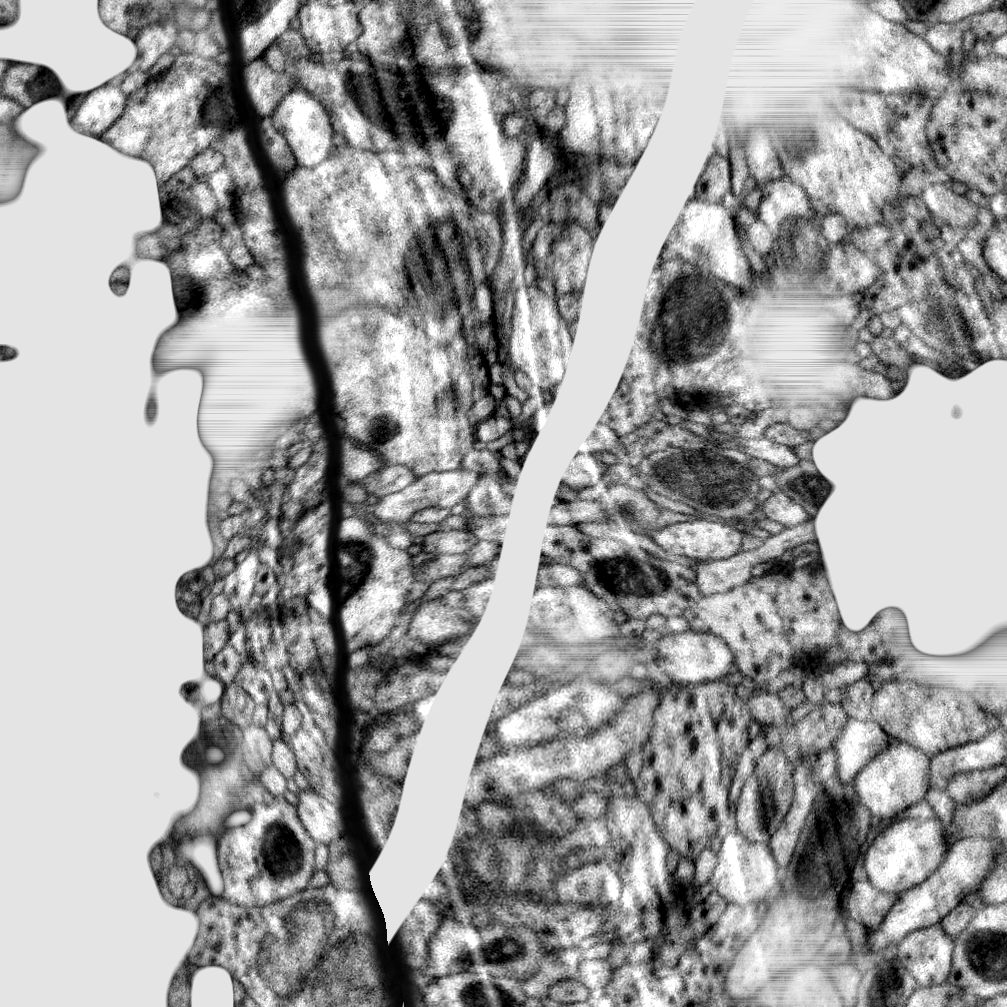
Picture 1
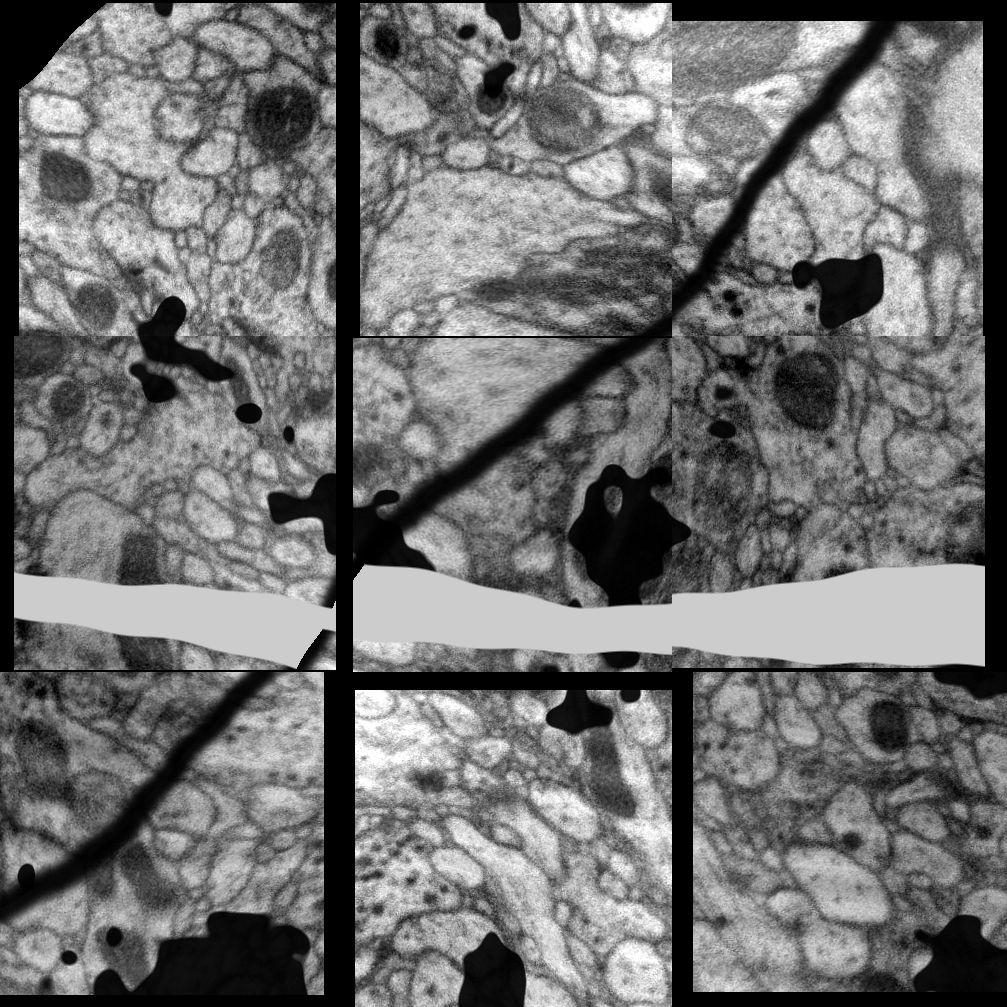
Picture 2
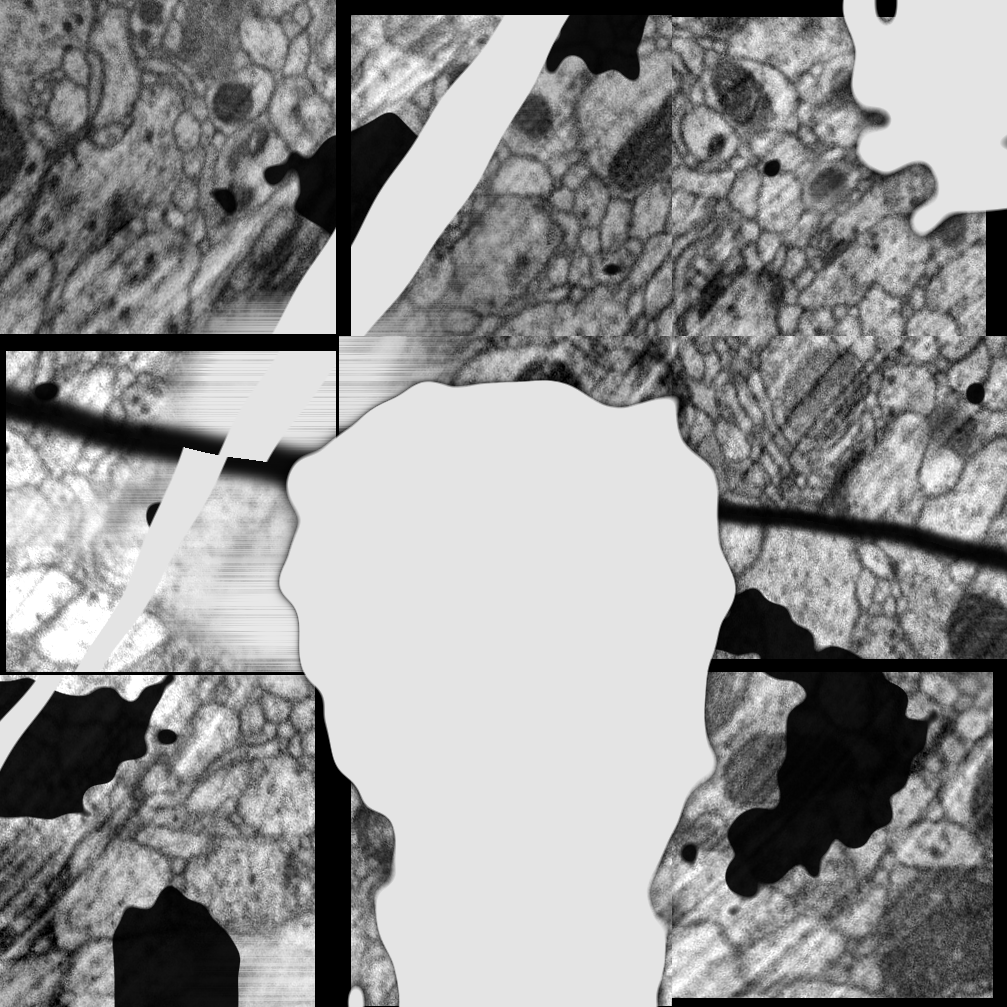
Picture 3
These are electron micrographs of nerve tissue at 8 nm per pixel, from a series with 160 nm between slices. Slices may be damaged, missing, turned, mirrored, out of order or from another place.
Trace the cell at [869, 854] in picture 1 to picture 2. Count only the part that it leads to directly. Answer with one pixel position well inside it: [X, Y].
[553, 1005]

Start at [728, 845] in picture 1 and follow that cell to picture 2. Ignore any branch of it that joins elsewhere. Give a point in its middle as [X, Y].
[453, 863]

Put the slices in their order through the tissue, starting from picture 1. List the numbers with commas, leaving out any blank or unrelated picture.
1, 3, 2

